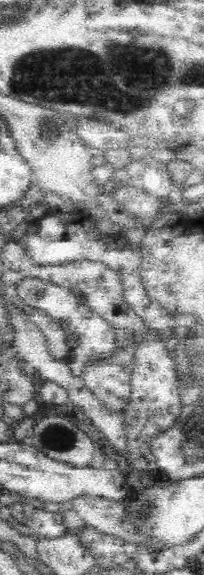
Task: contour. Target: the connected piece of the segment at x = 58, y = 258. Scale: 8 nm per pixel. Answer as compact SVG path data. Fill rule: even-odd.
M58 211L28 222L20 245L41 266L63 266L78 260L106 264L122 275L123 297L148 329L163 337L173 337L178 321L146 294L141 281L142 252L135 245L133 236L103 227L90 213Z

